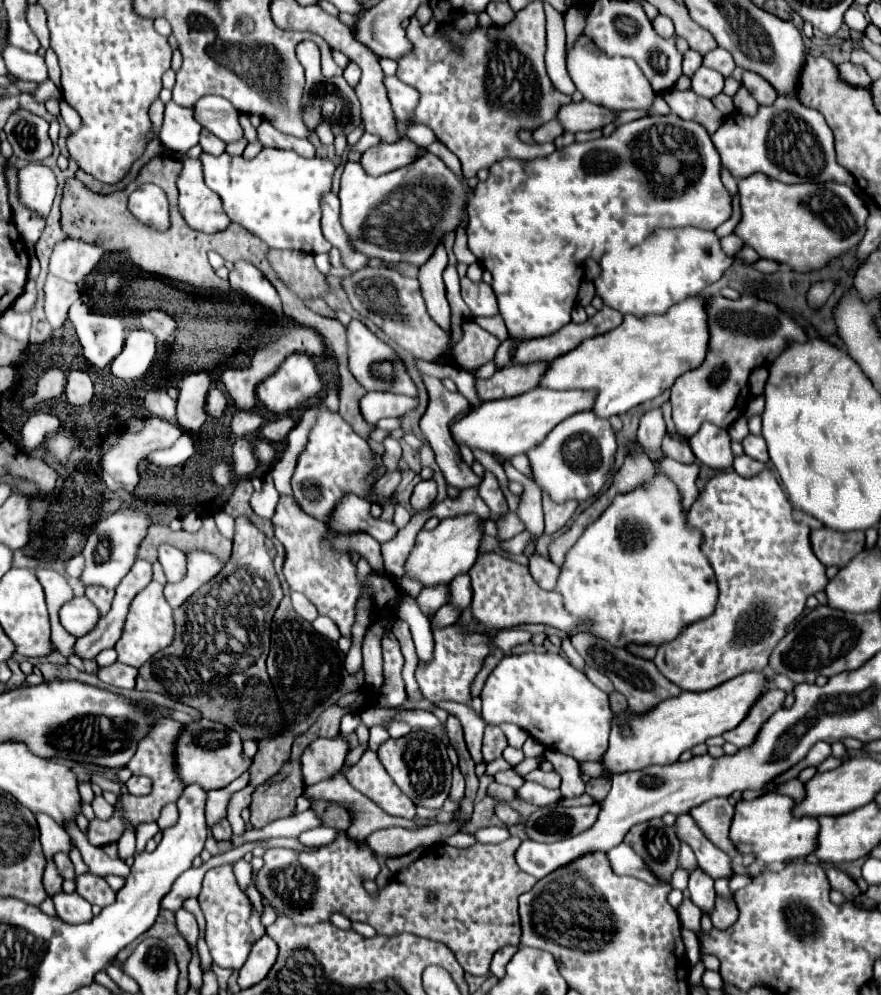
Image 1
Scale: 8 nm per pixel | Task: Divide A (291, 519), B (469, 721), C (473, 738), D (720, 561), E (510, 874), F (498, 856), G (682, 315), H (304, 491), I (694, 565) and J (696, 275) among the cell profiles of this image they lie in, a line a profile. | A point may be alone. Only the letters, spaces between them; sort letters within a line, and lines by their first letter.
A
B C
D
E F
G
H
I
J

